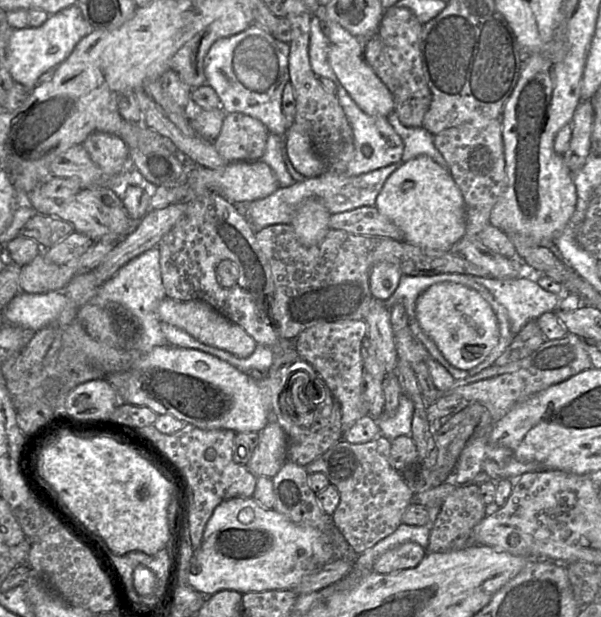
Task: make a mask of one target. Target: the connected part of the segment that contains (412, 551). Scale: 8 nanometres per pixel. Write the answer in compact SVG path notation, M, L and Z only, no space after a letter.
M406 542L380 555L374 562L373 570L380 574L388 574L411 569L418 566L426 554L426 549L421 545Z

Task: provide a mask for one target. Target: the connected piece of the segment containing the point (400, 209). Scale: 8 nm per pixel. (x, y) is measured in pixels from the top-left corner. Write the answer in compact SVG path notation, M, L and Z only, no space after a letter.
M426 155L410 159L387 178L376 198L375 207L402 230L404 242L426 250L452 251L465 235L463 195L448 169Z

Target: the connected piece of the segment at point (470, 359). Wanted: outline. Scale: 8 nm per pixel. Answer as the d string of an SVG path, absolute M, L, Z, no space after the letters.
M454 282L431 285L417 299L416 320L454 367L470 370L482 363L498 344L499 325L486 300L474 289Z

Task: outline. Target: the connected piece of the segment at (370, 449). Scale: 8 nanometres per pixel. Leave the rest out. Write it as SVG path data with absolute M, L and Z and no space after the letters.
M382 434L362 444L353 444L340 439L323 455L305 466L309 475L323 473L329 479L330 484L339 491L340 502L334 514L331 515L332 522L358 555L392 534L402 524L402 516L413 502L413 492L404 482L399 471L390 465L390 449L391 441Z

